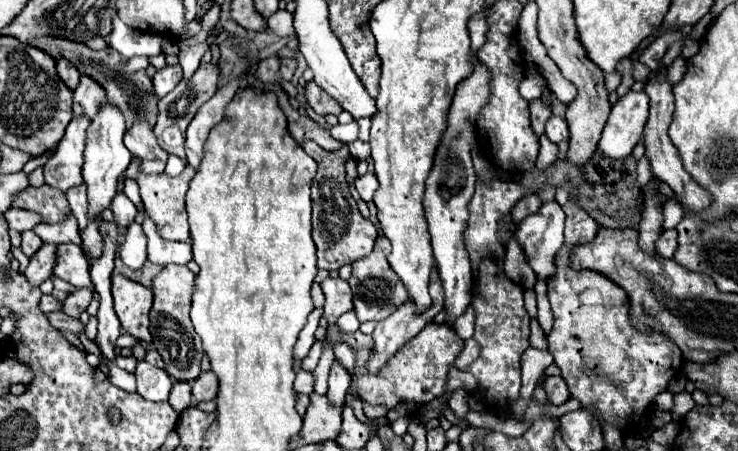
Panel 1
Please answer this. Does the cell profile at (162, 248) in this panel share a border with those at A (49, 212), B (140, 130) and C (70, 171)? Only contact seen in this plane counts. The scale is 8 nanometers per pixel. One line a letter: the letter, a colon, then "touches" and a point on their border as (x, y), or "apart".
A: apart
B: apart
C: apart

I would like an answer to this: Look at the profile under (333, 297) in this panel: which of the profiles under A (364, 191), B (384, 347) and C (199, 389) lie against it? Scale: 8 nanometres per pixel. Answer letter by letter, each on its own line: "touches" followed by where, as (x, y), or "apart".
A: apart
B: apart
C: apart

